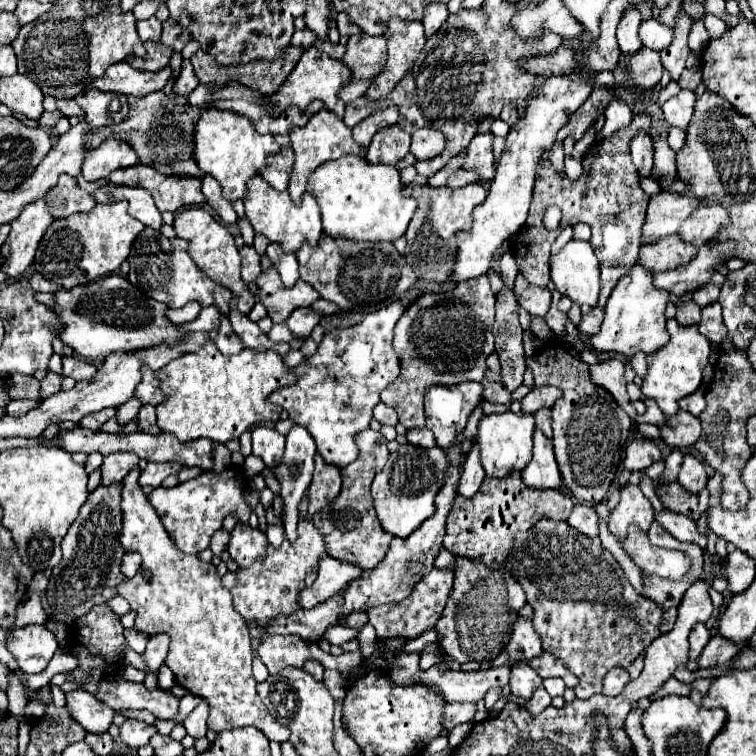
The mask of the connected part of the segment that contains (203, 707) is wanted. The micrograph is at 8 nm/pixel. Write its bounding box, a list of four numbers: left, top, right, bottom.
[183,700,209,739]

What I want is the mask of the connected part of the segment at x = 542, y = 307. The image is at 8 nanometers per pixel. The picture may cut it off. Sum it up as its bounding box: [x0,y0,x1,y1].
[514,275,552,315]

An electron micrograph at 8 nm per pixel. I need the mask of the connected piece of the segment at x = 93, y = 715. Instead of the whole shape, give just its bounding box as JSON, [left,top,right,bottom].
[66,689,116,733]

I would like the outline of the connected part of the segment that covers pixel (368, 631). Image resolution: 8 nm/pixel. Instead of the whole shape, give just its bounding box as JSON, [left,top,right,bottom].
[358,623,376,659]

